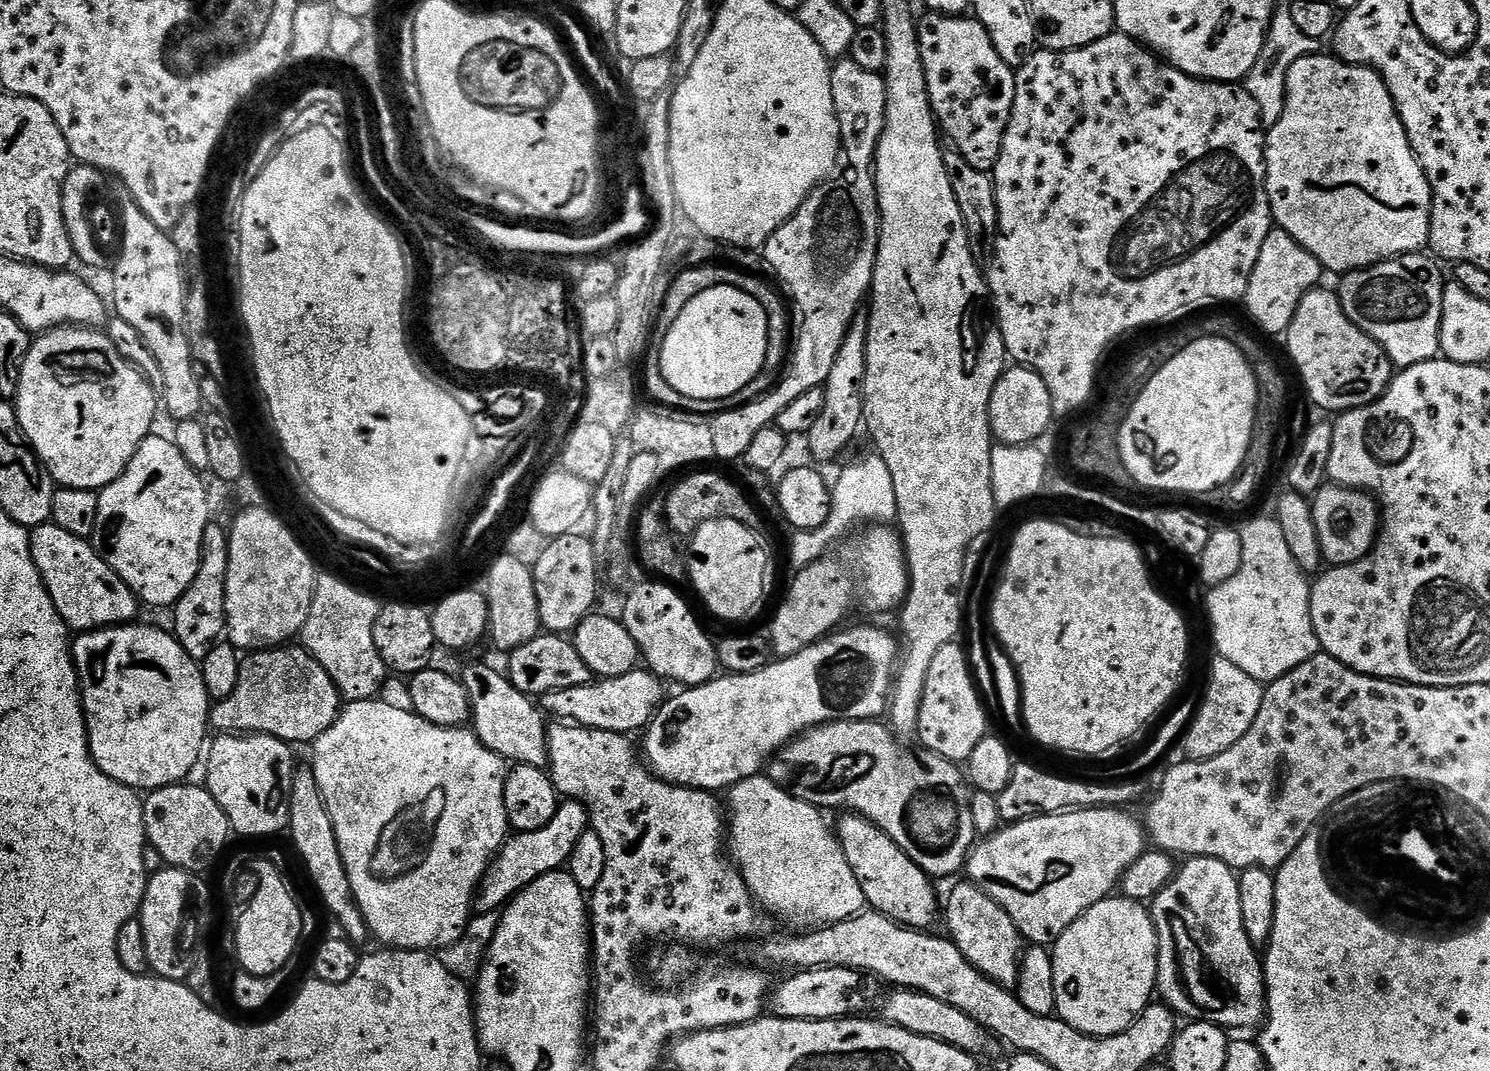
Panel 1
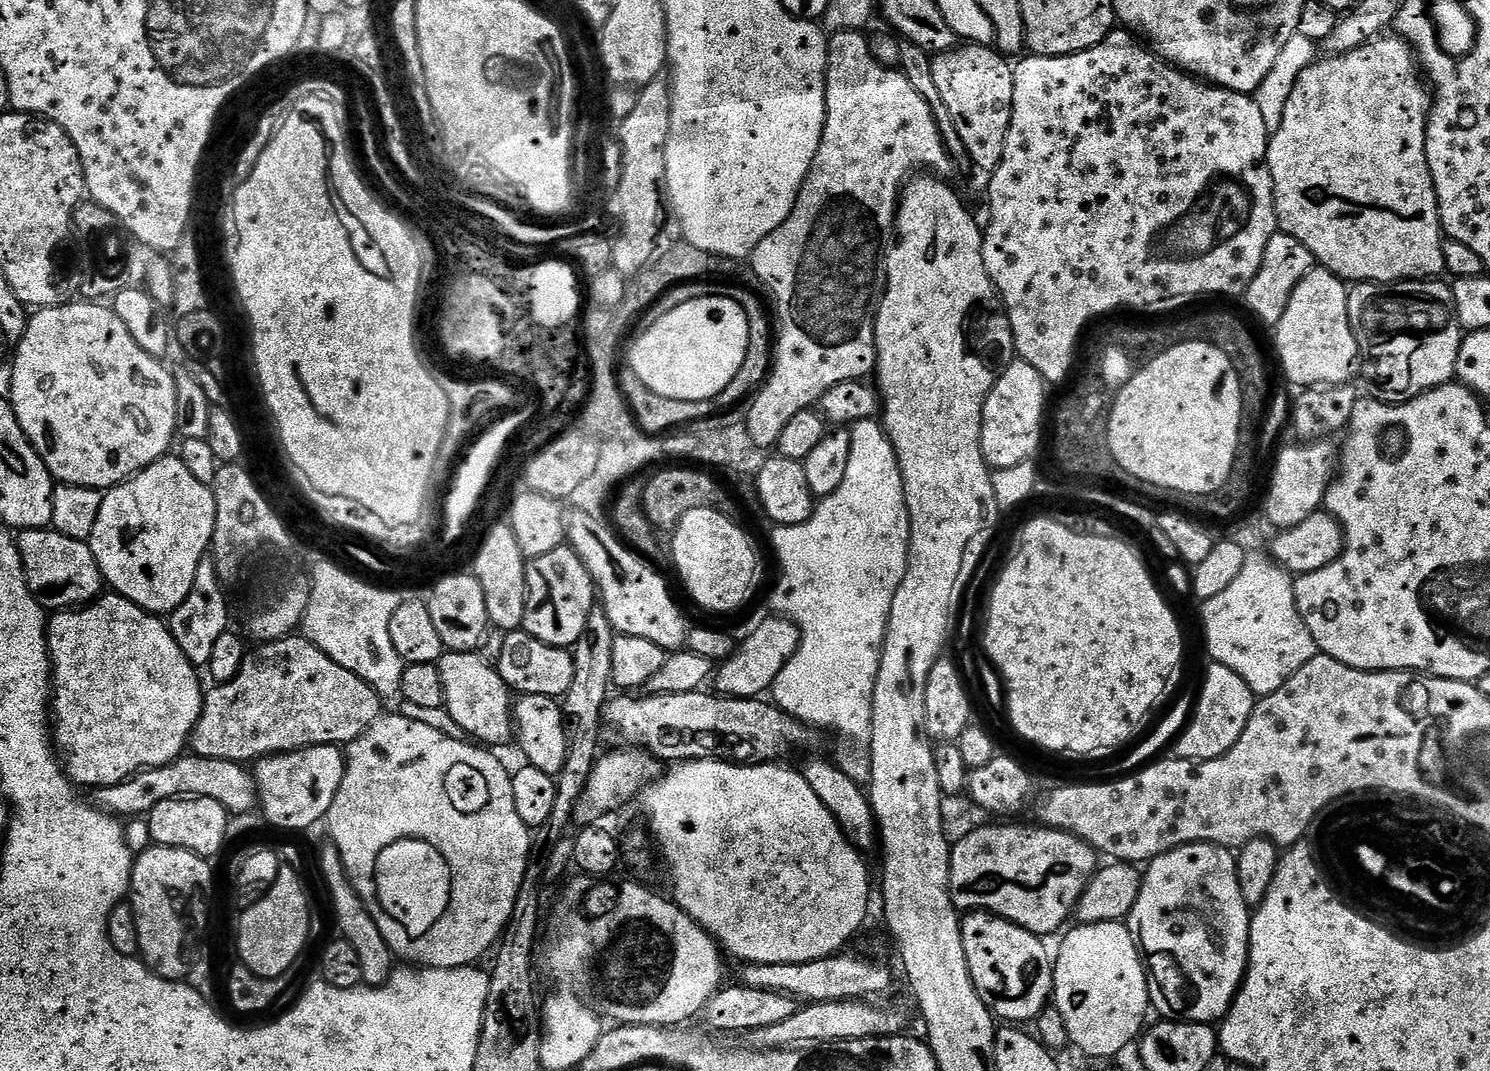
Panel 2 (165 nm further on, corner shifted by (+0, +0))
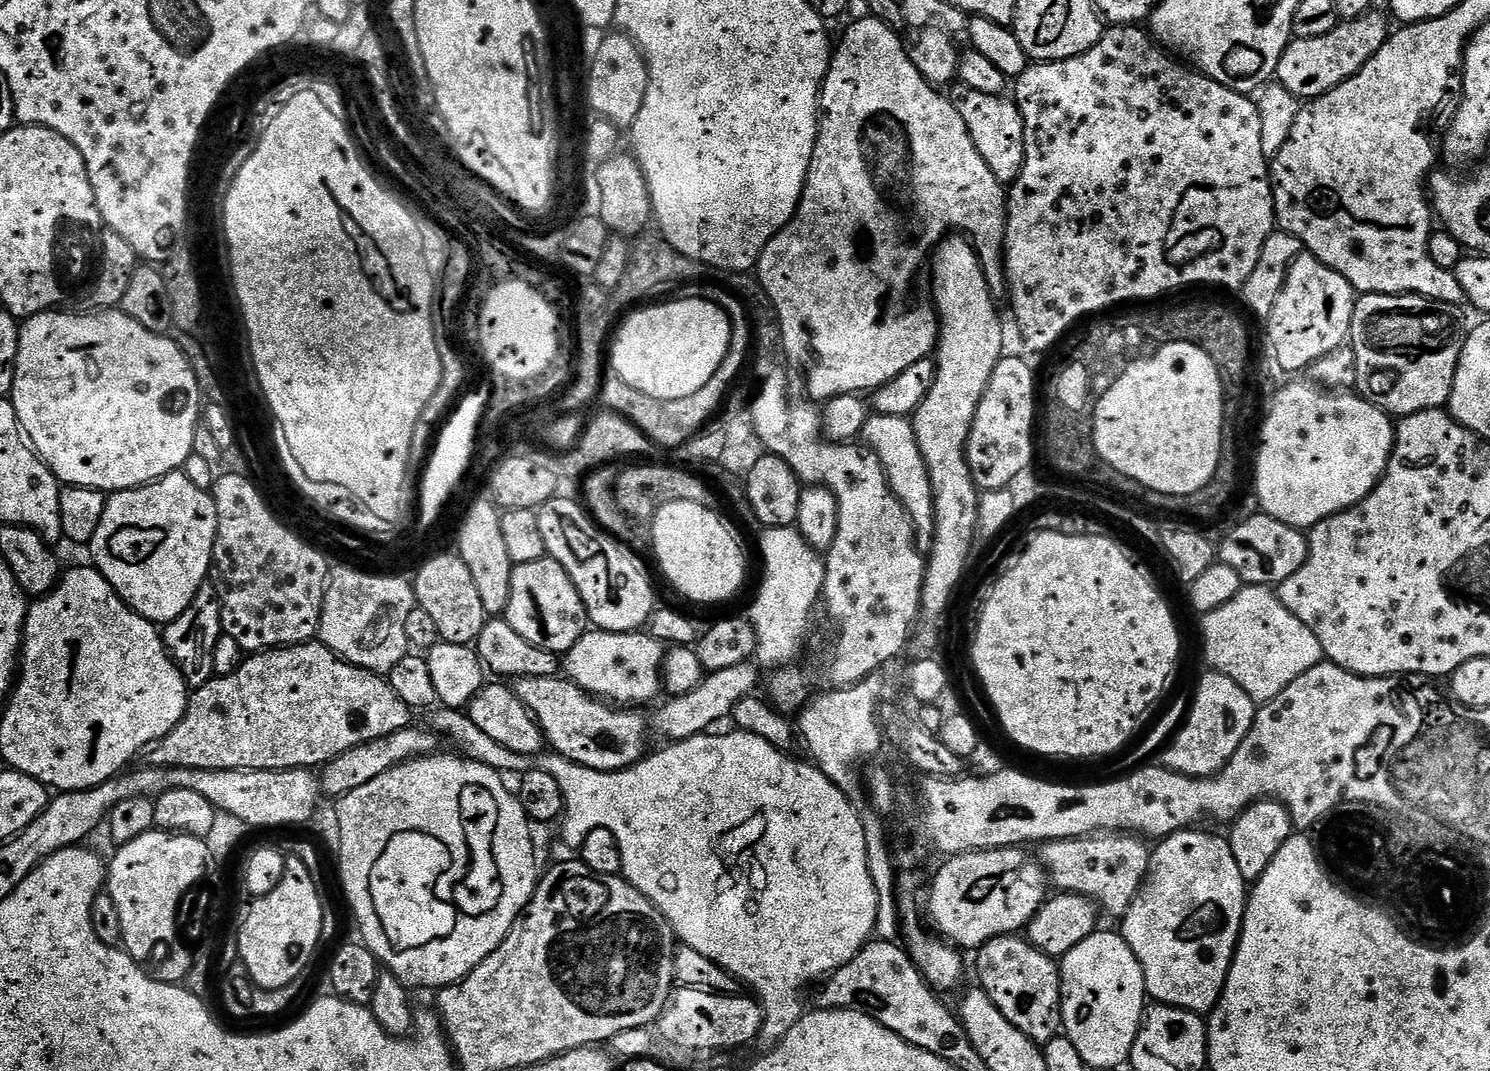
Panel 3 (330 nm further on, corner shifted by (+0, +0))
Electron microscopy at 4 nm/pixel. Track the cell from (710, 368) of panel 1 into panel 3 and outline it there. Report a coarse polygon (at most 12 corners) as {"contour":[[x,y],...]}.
{"contour":[[674,299],[623,317],[615,379],[695,394],[732,344],[717,304]]}

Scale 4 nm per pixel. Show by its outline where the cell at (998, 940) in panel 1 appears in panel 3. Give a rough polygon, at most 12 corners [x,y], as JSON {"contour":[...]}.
{"contour":[[1020,934],[975,956],[979,987],[1041,1046],[1062,1028],[1060,969]]}

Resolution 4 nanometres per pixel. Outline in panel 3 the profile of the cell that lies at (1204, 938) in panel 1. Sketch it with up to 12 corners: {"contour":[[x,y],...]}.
{"contour":[[1227,839],[1151,849],[1122,917],[1157,1004],[1211,1013],[1246,882]]}

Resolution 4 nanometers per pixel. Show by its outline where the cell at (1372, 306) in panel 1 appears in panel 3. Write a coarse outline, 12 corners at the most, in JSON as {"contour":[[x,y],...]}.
{"contour":[[1361,295],[1355,391],[1393,418],[1443,409],[1463,307]]}

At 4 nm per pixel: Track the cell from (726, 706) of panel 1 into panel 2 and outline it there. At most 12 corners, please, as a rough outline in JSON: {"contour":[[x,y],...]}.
{"contour":[[620,746],[597,759],[575,819],[592,826],[662,775],[661,761]]}

